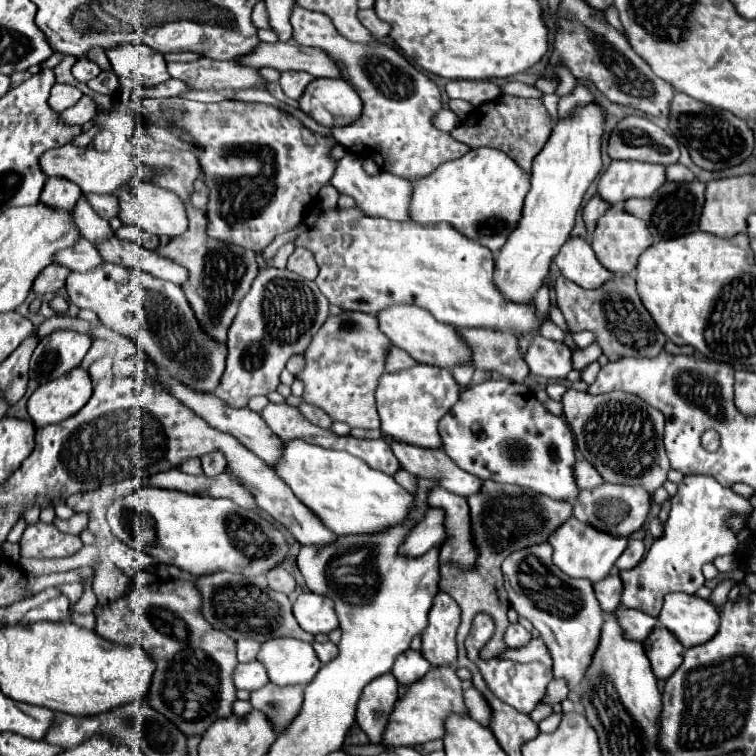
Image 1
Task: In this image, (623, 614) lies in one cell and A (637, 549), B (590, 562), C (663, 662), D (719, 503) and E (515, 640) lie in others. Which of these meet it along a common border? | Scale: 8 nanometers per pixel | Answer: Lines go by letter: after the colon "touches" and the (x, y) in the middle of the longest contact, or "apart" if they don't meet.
A: apart
B: apart
C: touches (649, 632)
D: touches (639, 610)
E: apart

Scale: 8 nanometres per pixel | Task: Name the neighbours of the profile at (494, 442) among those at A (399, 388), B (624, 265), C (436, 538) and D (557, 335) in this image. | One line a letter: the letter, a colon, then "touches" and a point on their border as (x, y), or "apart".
A: touches (443, 416)
B: apart
C: apart
D: apart

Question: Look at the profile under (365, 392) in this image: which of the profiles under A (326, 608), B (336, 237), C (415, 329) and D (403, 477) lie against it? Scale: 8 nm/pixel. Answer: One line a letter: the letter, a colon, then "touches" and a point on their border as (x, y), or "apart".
A: apart
B: touches (361, 311)
C: touches (384, 331)
D: apart

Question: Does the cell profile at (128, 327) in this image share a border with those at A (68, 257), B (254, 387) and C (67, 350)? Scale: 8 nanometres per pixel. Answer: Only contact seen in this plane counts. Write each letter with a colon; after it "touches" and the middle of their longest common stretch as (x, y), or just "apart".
A: touches (89, 271)
B: touches (224, 367)
C: apart

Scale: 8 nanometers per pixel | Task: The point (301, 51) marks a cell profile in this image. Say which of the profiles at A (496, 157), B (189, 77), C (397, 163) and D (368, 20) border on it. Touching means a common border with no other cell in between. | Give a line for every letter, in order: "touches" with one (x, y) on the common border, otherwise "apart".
A: apart
B: touches (247, 64)
C: touches (325, 53)
D: apart

